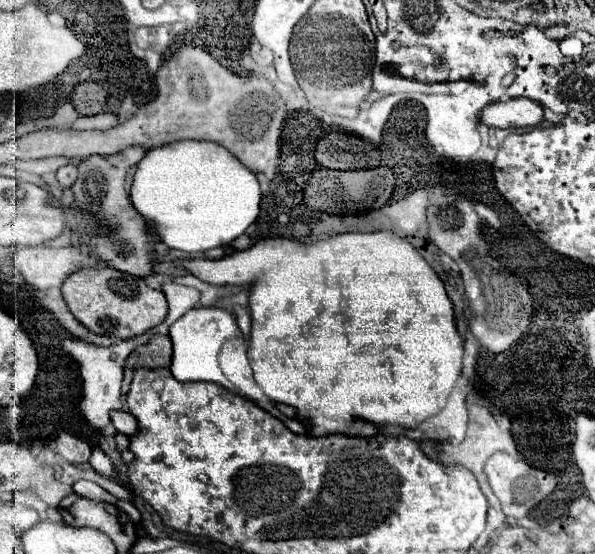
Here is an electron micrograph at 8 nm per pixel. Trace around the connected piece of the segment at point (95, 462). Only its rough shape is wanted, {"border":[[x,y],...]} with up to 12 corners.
{"border":[[100,446],[92,450],[90,466],[116,480],[110,458]]}

